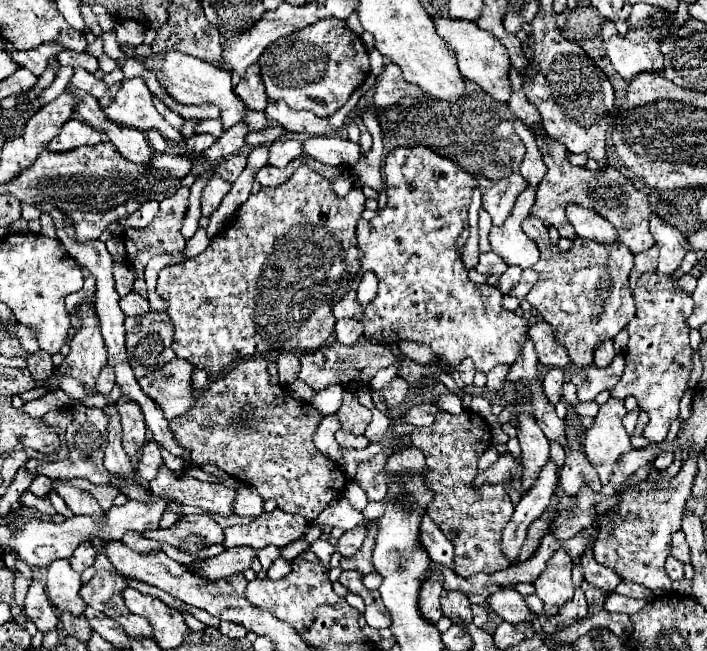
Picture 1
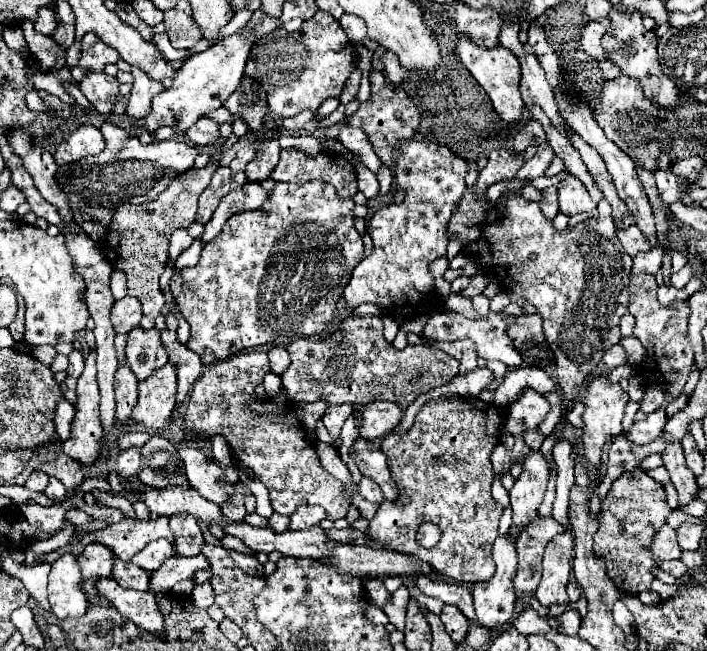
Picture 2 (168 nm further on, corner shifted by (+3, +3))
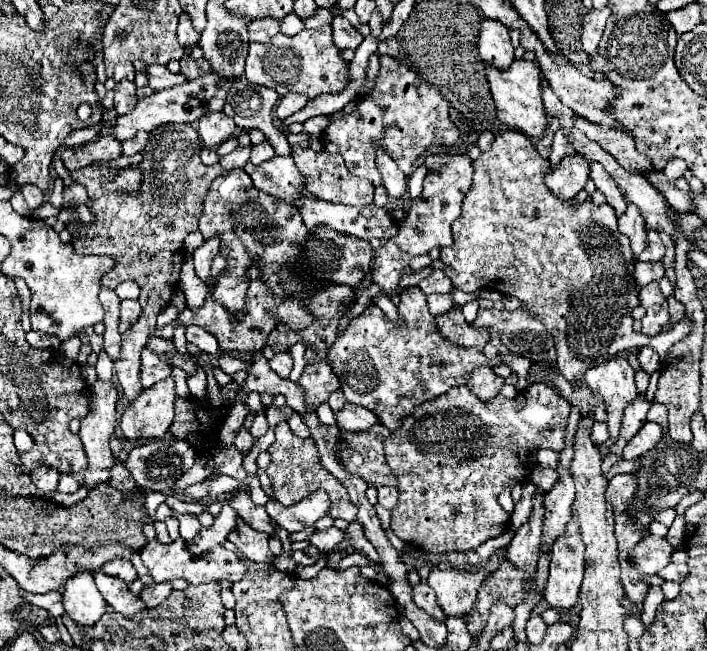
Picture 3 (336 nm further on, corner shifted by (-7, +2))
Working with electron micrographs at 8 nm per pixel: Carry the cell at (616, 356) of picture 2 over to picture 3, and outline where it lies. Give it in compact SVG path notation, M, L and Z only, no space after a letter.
M643 346L643 348L637 350L637 358L639 358L641 370L645 370L647 374L653 374L653 372L659 370L659 366L661 366L659 356L657 356L651 348L647 348L647 346Z

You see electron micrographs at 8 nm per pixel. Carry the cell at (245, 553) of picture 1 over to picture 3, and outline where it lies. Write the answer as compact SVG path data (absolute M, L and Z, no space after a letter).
M153 582L153 584L145 586L139 596L145 600L147 608L157 608L171 594L171 590L173 590L171 582L159 582L159 584Z

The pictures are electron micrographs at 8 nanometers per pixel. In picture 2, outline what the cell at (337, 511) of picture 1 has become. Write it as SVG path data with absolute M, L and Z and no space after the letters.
M299 505L297 511L289 517L289 529L291 531L299 531L299 529L309 529L313 525L317 525L321 519L325 519L325 509L321 509L319 505Z

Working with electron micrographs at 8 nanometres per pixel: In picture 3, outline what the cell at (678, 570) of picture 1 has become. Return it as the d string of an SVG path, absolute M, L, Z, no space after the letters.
M669 564L667 568L659 570L659 576L663 580L671 580L671 582L683 582L683 578L687 576L687 568L681 564Z

